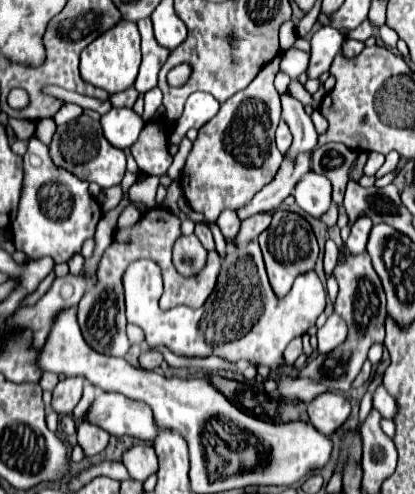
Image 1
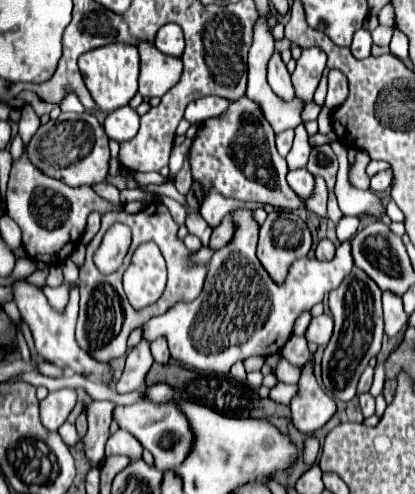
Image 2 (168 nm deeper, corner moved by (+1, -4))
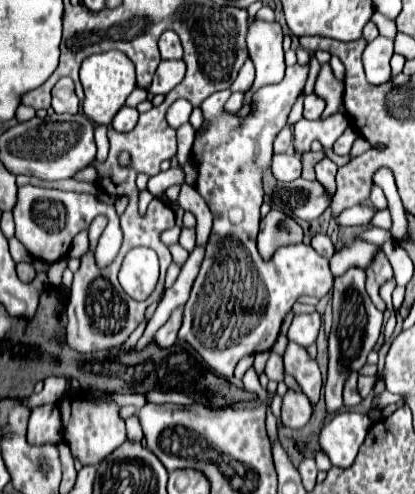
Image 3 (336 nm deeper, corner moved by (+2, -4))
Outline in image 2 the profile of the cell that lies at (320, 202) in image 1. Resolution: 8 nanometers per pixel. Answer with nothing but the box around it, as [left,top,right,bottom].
[288,168,314,200]

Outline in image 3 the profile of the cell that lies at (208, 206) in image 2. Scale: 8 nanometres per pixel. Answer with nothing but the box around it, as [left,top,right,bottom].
[230,58,255,93]

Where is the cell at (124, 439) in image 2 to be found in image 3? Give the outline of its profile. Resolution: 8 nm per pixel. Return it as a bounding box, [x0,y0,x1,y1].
[59,394,125,466]

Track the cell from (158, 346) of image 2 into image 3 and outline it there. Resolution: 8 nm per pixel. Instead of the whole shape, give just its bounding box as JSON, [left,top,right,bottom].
[155,308,183,348]

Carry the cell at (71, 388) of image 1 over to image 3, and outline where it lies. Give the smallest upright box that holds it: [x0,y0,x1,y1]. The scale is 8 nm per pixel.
[27,404,63,444]

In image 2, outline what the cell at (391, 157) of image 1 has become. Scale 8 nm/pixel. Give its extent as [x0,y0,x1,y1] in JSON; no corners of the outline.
[370,170,392,194]

